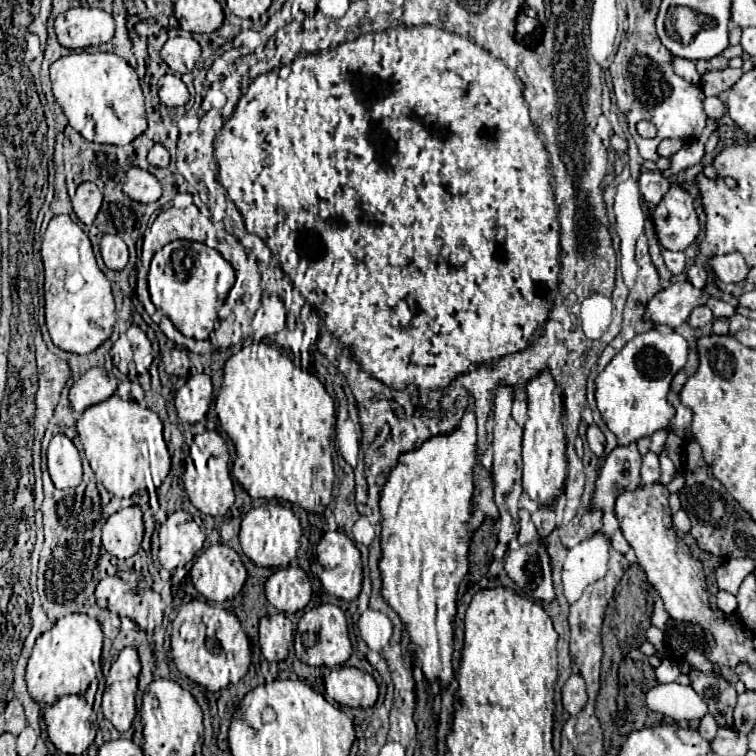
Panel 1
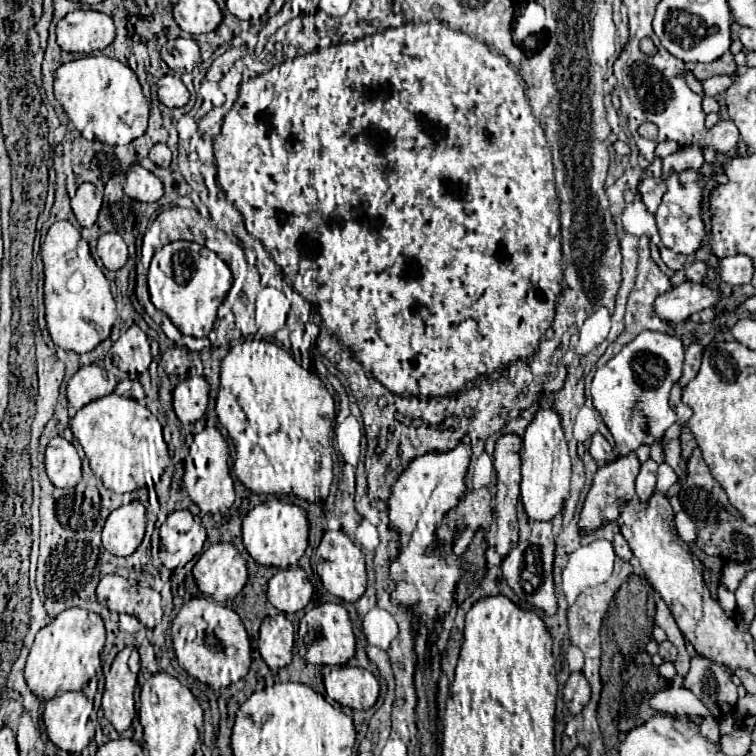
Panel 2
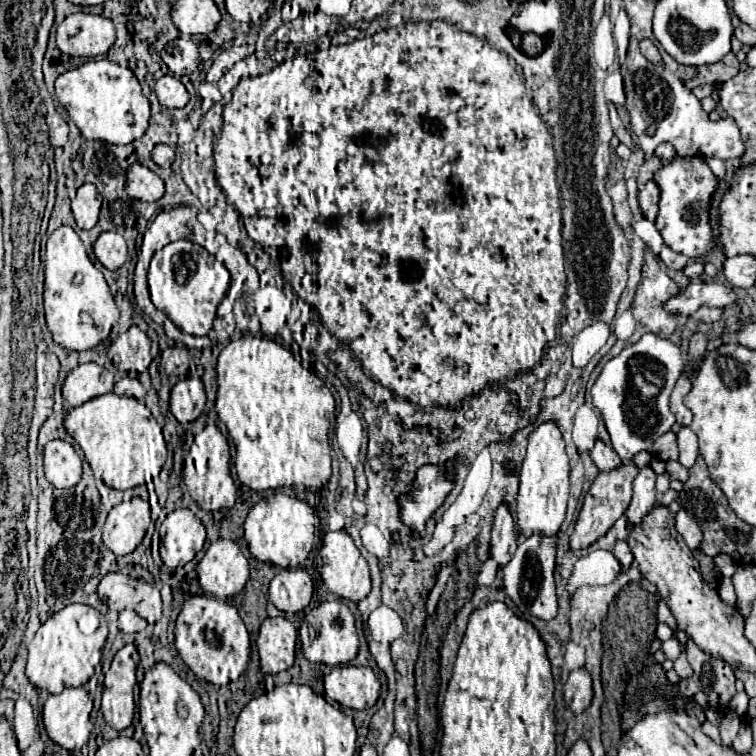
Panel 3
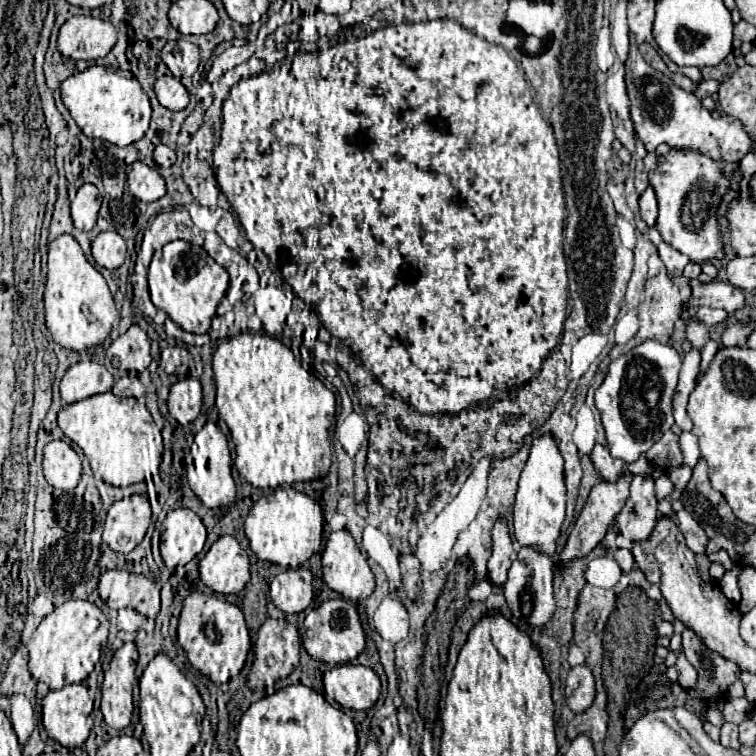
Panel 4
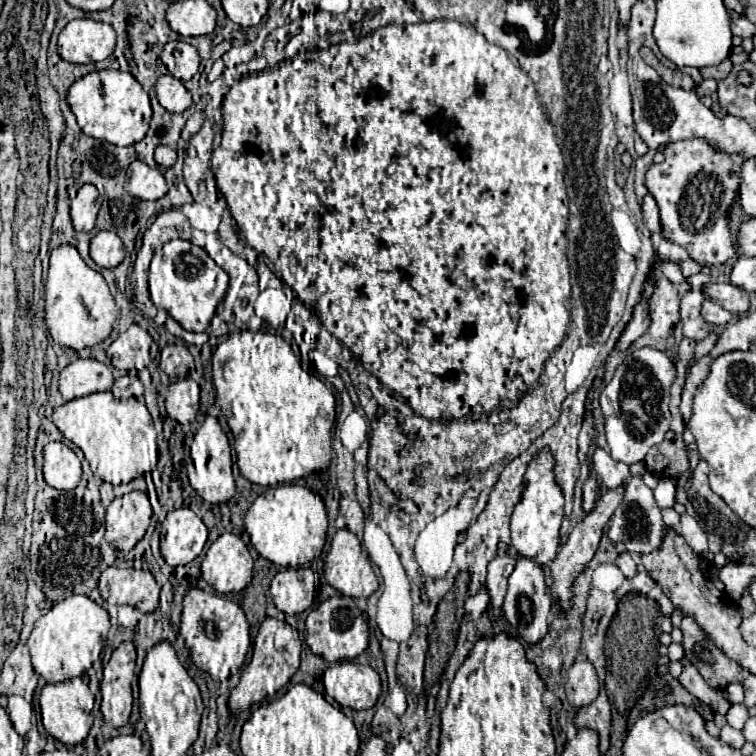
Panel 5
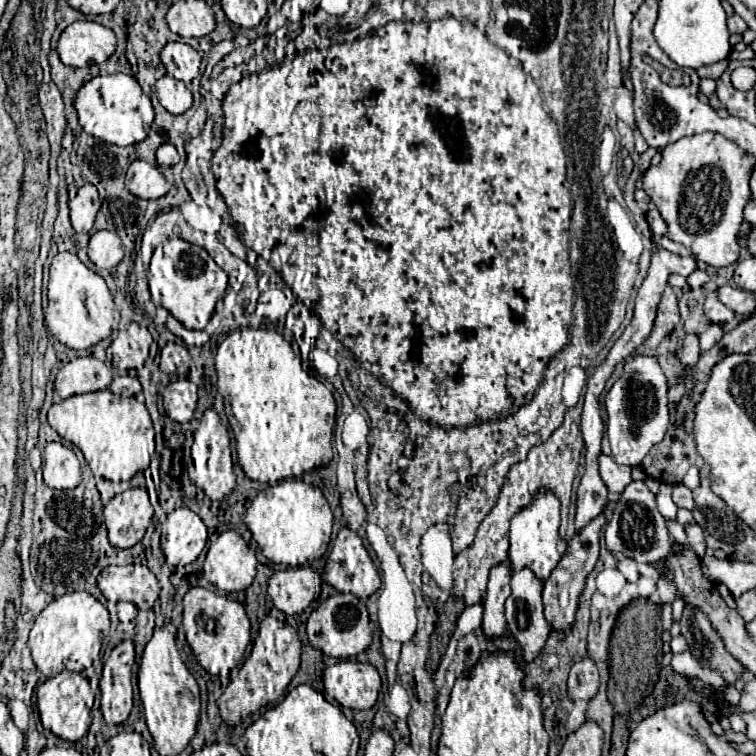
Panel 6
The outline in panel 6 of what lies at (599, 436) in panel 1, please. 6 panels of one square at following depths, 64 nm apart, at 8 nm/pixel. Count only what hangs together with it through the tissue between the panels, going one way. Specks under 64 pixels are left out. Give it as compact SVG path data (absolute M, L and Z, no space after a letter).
M604 454L598 458L598 462L600 462L600 476L602 476L608 492L612 496L622 494L624 488L632 482L630 466L620 466L610 456L604 456Z

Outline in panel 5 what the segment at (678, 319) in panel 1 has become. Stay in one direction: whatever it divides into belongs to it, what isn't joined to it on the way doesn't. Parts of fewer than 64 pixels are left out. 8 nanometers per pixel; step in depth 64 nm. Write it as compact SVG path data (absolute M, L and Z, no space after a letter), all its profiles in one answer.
M712 284L706 288L706 298L718 302L722 308L726 308L732 314L744 314L748 312L750 306L748 292L736 288L734 284Z

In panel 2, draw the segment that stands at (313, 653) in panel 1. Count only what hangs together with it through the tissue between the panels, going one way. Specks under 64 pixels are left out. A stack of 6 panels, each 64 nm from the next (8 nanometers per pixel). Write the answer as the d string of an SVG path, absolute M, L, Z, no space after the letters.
M326 602L312 608L298 628L298 654L310 664L346 664L356 652L356 638L352 632L350 614L342 604Z

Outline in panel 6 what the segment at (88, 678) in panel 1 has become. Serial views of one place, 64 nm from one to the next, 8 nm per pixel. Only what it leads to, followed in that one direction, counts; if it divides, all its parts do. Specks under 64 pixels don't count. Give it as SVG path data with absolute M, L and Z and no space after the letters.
M66 592L56 596L36 618L28 646L32 650L32 658L36 668L46 676L56 676L62 670L82 672L84 668L92 666L92 650L94 644L104 640L110 630L110 618L106 606L102 606L92 594L88 592Z

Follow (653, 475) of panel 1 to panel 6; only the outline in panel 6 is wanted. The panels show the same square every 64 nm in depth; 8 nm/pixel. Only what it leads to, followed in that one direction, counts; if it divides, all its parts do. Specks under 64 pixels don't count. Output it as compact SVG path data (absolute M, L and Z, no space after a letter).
M632 482L620 494L612 518L606 522L604 538L606 538L606 548L616 558L632 558L640 564L658 564L674 554L672 536L666 528L662 514L658 512L656 496L648 490L644 482Z

